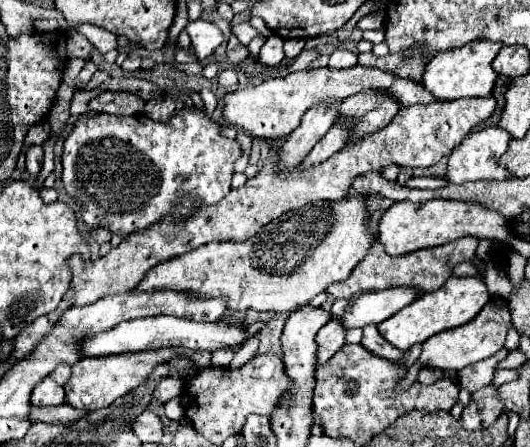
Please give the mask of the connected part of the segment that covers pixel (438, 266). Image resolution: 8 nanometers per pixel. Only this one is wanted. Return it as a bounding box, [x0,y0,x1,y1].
[326,236,478,298]

